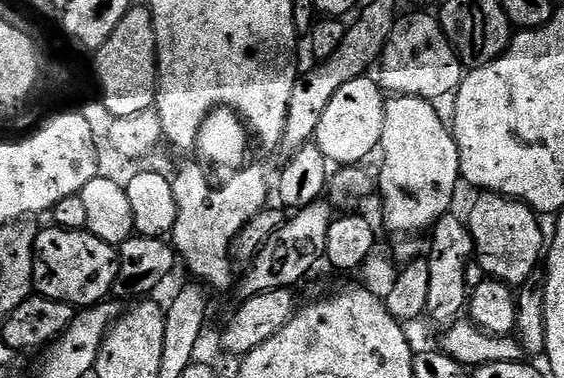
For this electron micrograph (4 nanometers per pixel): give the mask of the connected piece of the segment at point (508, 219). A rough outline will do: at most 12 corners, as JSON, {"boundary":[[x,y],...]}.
{"boundary":[[480,192],[466,218],[474,260],[512,287],[540,268],[540,214]]}

